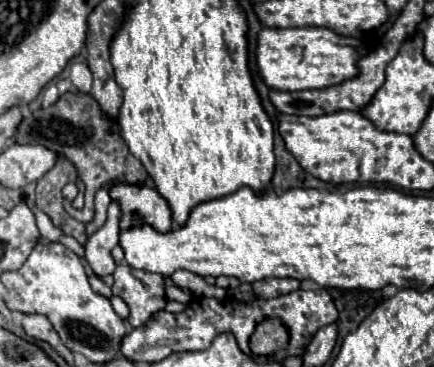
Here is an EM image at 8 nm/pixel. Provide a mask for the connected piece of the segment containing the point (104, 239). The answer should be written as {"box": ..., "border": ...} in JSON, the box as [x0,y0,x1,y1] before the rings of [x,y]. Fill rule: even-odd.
{"box":[85,200,121,276],"border":[[[113,200],[109,206],[105,226],[99,232],[95,232],[85,244],[87,262],[91,264],[91,268],[97,276],[107,276],[115,270],[111,250],[119,242],[119,214],[121,214],[121,206],[117,200]]]}

